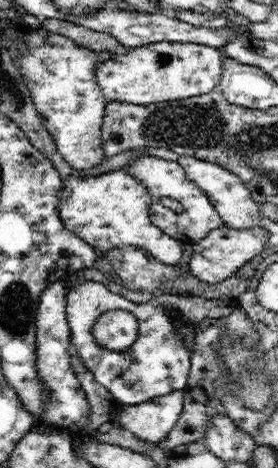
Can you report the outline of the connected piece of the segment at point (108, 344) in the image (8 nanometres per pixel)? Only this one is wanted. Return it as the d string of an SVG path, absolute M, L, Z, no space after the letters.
M111 310L102 314L93 326L93 338L102 351L123 352L138 336L138 320L125 310Z

